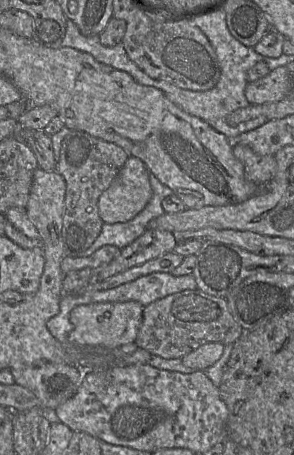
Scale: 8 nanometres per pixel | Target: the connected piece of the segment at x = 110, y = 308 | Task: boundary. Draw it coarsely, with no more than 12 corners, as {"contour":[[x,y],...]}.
{"contour":[[136,301],[76,306],[70,342],[118,350],[135,341]]}

